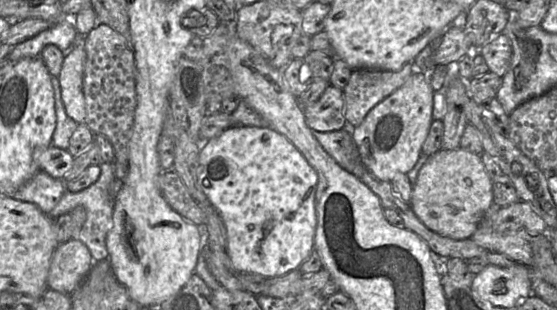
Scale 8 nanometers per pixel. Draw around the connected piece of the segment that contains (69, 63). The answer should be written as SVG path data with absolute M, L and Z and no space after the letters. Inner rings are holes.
M77 33L74 46L64 57L58 76L65 111L77 124L85 123L86 120L85 97L83 93L86 63L84 46L85 36Z

